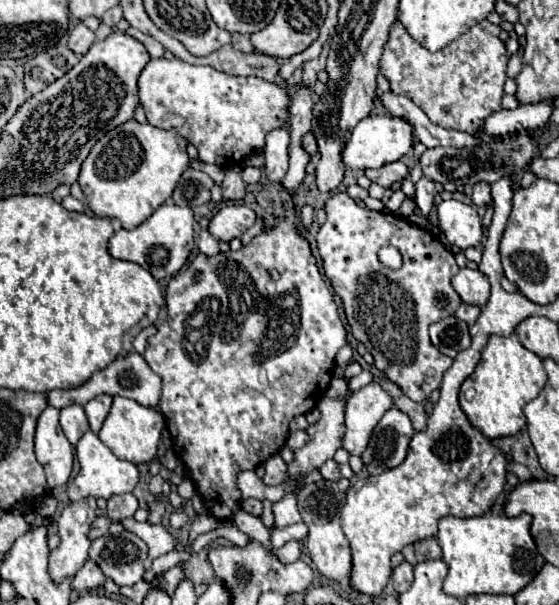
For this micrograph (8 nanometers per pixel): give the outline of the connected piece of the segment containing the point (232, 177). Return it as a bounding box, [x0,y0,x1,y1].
[220,168,246,200]

